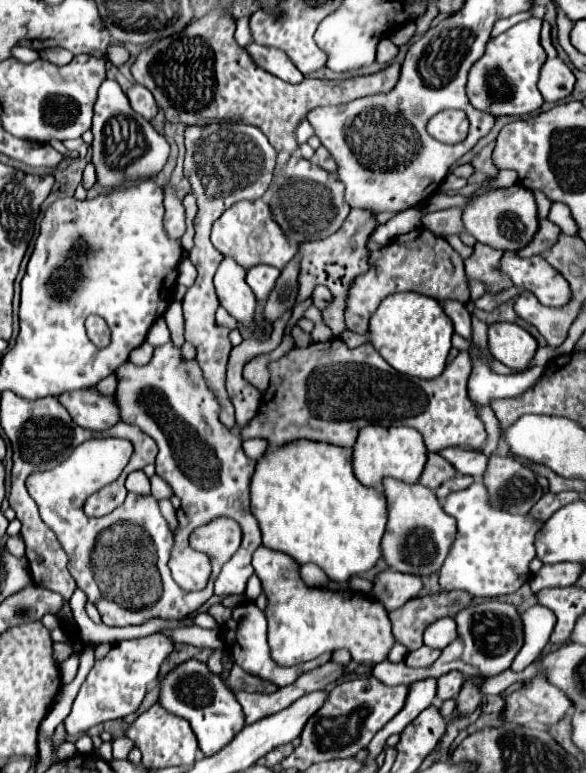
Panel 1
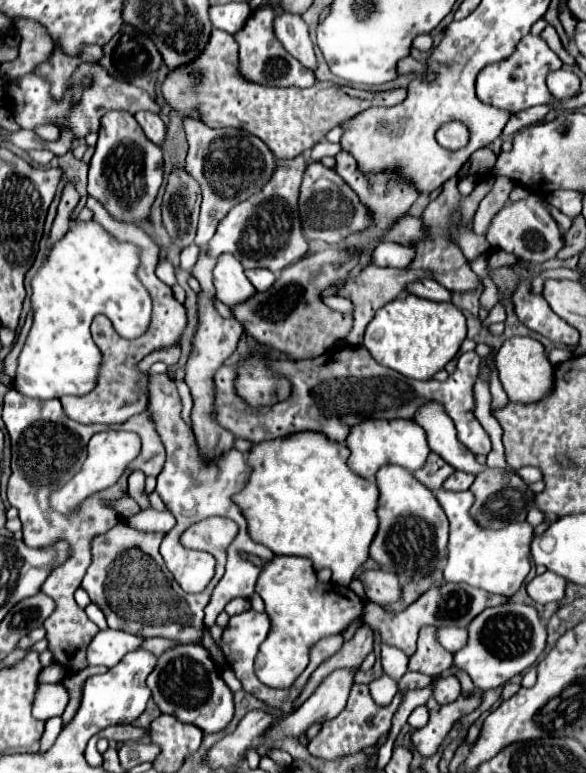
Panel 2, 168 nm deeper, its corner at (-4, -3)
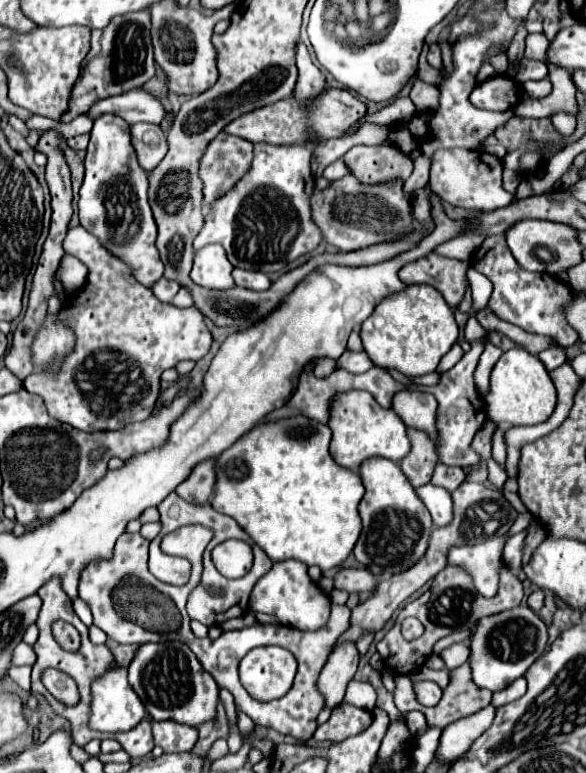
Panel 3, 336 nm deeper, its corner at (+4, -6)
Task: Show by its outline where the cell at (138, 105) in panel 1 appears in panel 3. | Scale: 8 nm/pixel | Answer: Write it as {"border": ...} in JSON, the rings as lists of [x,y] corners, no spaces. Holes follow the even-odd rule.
{"border":[[[135,123],[131,125],[131,143],[137,151],[141,167],[149,173],[167,153],[167,137],[159,125]]]}

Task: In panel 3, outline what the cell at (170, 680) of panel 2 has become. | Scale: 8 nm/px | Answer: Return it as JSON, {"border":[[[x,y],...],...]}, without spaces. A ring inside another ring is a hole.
{"border":[[[181,641],[141,645],[129,665],[129,683],[155,721],[173,719],[189,727],[199,727],[217,717],[219,685]]]}

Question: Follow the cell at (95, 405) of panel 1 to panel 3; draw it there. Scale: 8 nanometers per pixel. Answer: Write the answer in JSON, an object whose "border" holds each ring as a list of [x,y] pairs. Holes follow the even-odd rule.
{"border":[[[81,225],[69,229],[63,248],[89,269],[87,283],[63,311],[77,337],[75,349],[57,377],[31,373],[23,385],[29,393],[43,397],[51,417],[81,431],[119,429],[129,421],[143,421],[159,397],[163,369],[175,367],[183,359],[197,361],[207,355],[211,333],[203,323],[203,315],[197,307],[179,309],[161,303],[149,287],[133,277],[133,269],[123,259],[107,251]]]}

